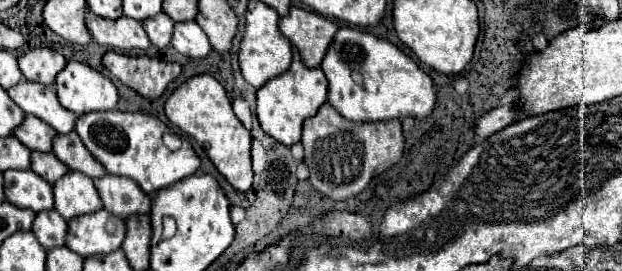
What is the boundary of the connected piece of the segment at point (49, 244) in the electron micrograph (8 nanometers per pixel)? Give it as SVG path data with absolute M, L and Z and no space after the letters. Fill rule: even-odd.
M46 211L38 213L36 221L32 225L32 233L36 235L38 243L44 249L54 249L54 247L64 247L66 245L66 233L68 233L68 223L60 217L60 213Z

